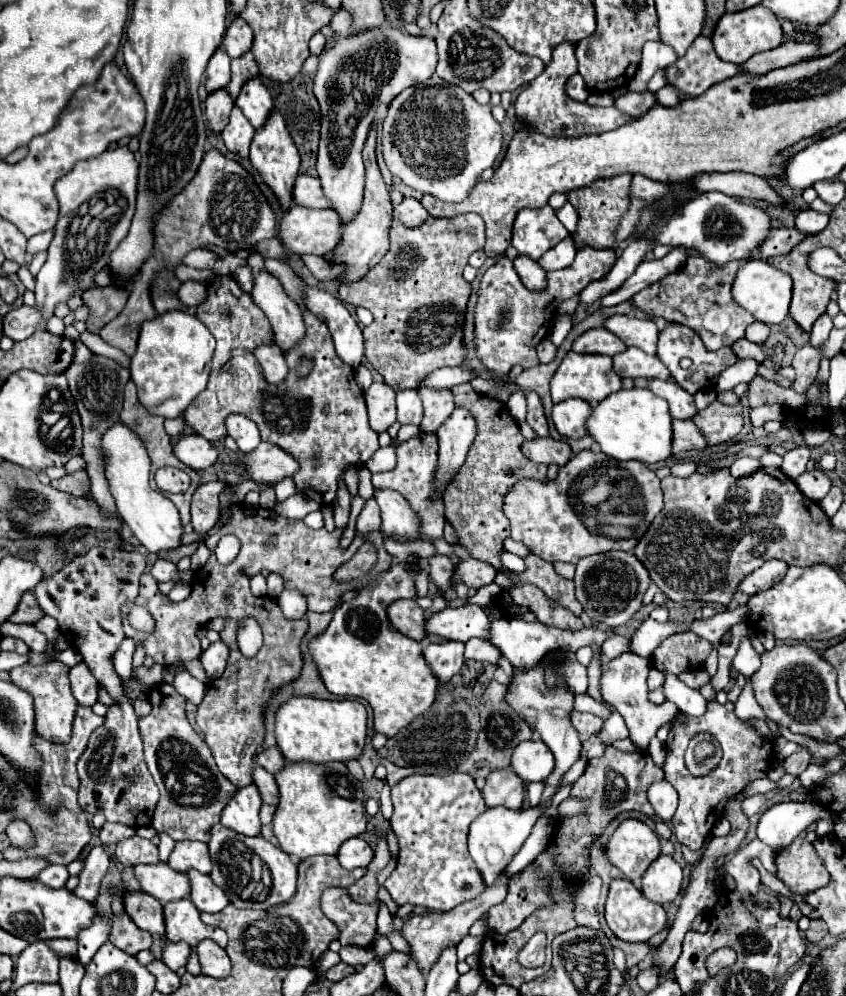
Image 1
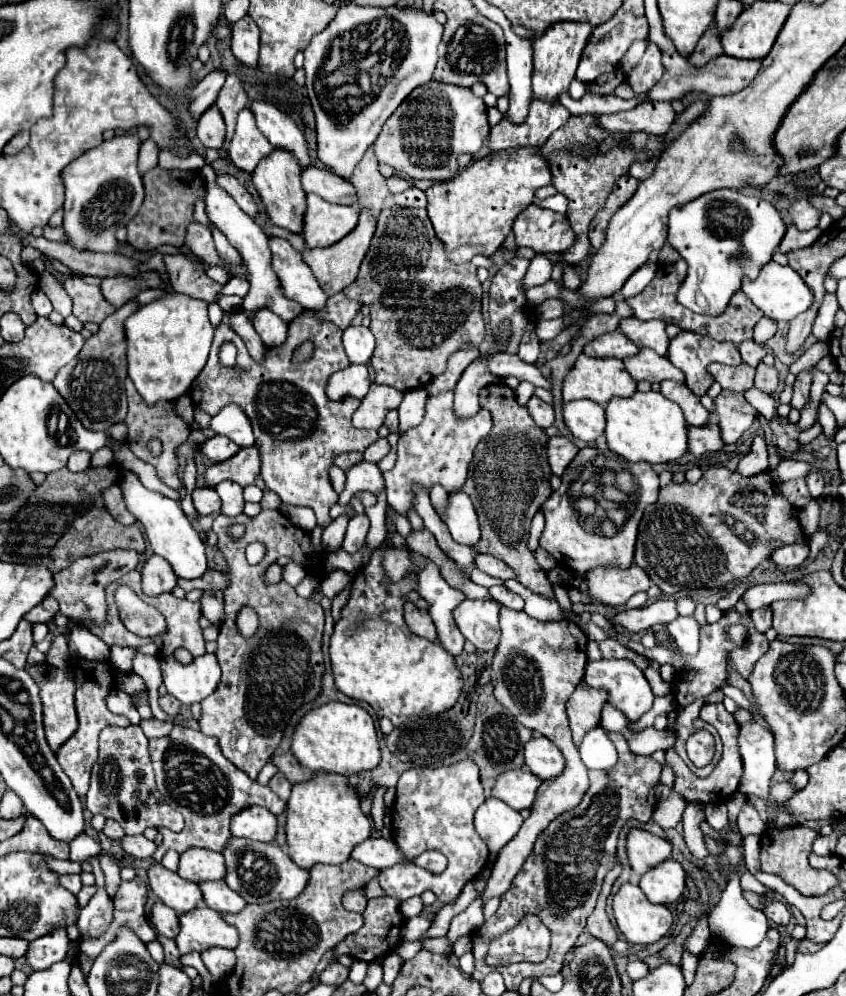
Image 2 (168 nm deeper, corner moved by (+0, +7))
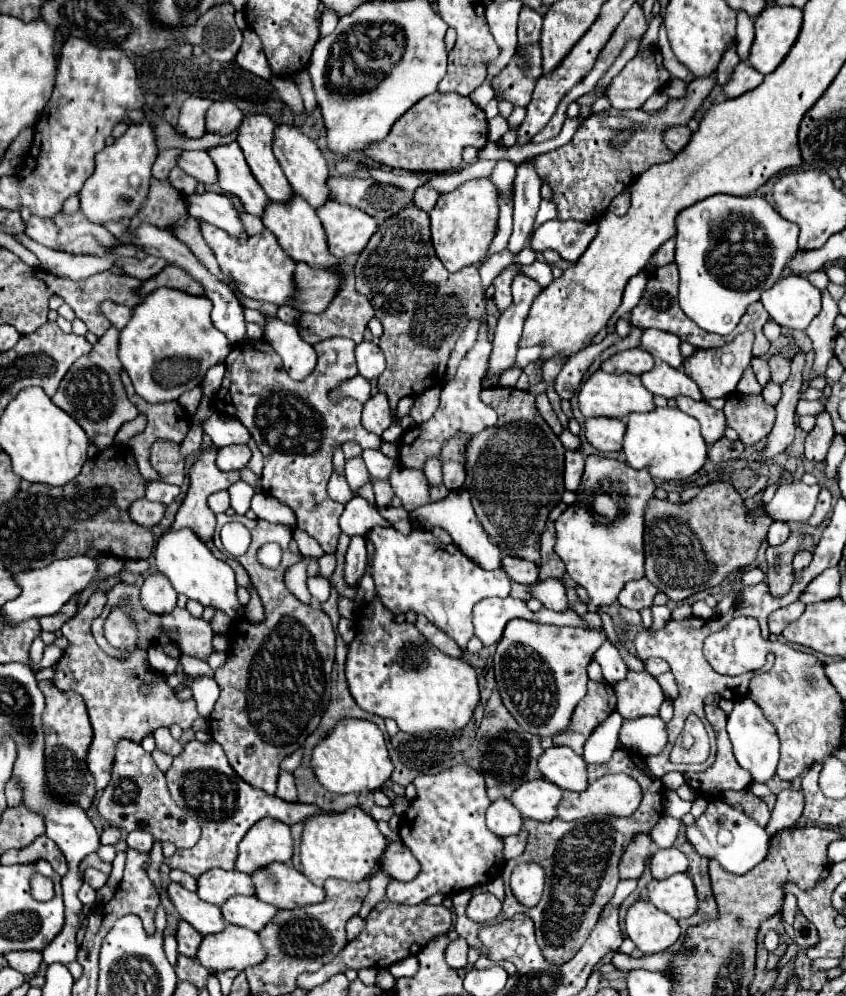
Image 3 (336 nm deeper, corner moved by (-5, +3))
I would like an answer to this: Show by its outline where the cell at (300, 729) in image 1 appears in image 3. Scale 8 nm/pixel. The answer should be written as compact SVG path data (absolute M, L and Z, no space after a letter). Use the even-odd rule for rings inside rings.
M343 719L337 727L315 747L311 767L319 779L319 783L331 793L361 793L361 791L377 791L385 787L393 773L393 763L389 759L385 737L379 727L371 721L363 719Z

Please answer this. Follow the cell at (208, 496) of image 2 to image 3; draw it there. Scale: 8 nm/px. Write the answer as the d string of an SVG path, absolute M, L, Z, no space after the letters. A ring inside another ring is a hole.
M219 491L219 493L213 493L209 497L209 507L213 513L223 513L229 509L229 493L227 491Z

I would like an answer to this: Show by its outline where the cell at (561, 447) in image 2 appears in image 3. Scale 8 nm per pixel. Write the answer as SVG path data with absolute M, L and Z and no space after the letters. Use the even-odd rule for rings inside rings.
M567 451L565 455L565 489L567 491L577 491L583 475L583 457L579 457L579 451Z

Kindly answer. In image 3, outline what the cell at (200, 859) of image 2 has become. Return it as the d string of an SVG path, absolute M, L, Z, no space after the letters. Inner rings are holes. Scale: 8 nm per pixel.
M211 869L203 873L197 879L197 883L199 883L197 895L203 901L213 903L217 907L221 907L227 899L235 895L255 895L255 885L253 885L251 875L245 875L239 871Z

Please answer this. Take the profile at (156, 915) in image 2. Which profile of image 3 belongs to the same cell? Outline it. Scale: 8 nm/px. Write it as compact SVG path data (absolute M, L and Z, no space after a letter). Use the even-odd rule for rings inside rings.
M185 921L179 923L177 927L177 943L179 943L179 953L183 953L185 957L195 957L195 951L199 949L199 943L201 943L201 935L191 927L187 925Z

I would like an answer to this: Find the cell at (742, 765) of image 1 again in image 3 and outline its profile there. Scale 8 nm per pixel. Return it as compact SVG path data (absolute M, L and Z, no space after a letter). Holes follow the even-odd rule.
M705 705L705 715L711 725L717 725L719 757L715 759L713 767L703 773L687 773L685 783L701 797L715 797L727 789L735 789L735 791L747 789L751 785L751 773L741 769L739 763L735 763L731 741L725 731L725 723L727 723L725 713L719 709L719 705Z

